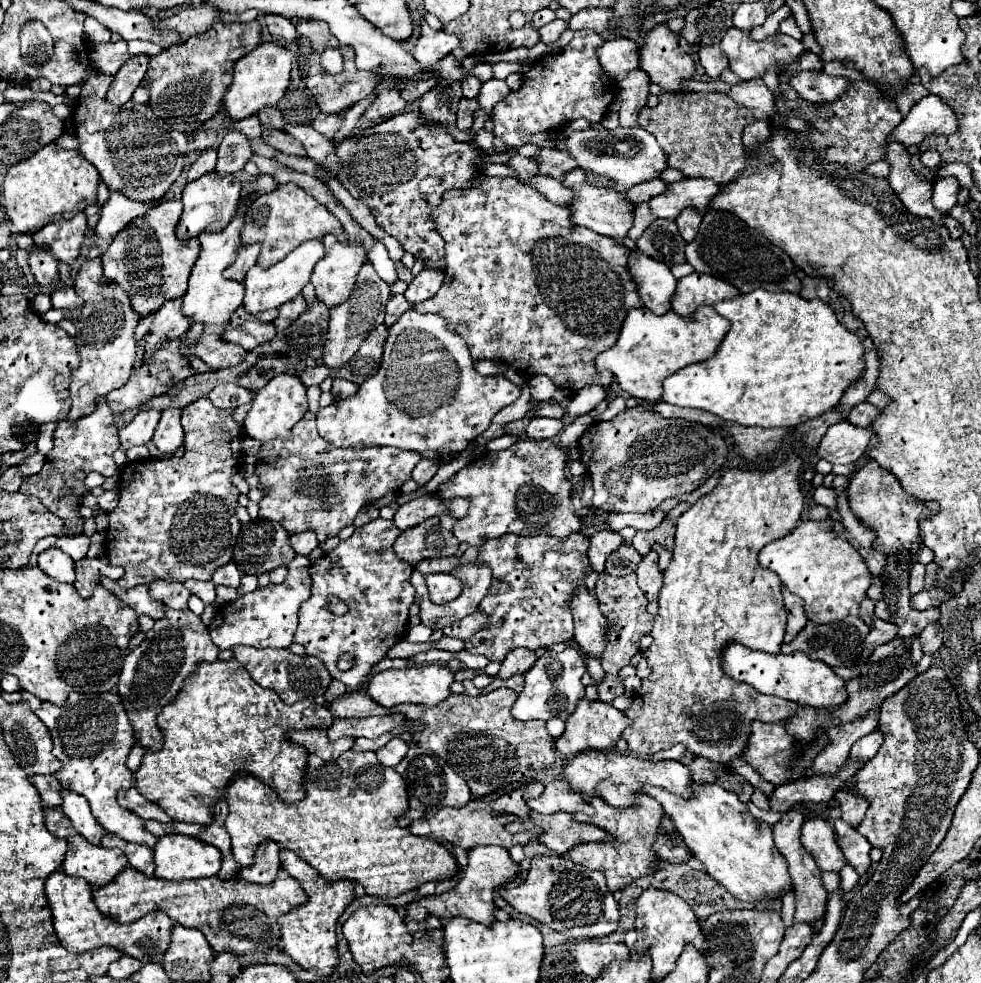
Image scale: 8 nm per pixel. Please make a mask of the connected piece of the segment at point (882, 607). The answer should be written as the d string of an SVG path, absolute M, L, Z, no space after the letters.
M897 553L897 555L887 555L887 567L885 573L881 573L881 581L883 581L883 597L877 601L875 605L875 615L879 619L891 621L899 627L899 637L907 639L913 635L919 635L929 623L939 619L939 609L925 609L925 611L917 611L909 605L911 593L909 593L909 571L911 571L911 553Z

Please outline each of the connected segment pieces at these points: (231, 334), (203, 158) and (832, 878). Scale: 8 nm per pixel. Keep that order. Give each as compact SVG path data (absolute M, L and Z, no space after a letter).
M247 321L241 327L233 327L233 325L225 325L225 339L243 339L243 347L247 351L251 351L253 347L271 341L275 337L275 327L271 323L261 323L261 321Z
M205 149L205 151L201 151L199 157L197 157L197 161L191 165L191 169L187 173L187 181L195 181L197 177L213 171L215 163L217 163L217 149Z
M821 872L821 878L828 893L832 893L837 890L840 883L840 876L835 872Z

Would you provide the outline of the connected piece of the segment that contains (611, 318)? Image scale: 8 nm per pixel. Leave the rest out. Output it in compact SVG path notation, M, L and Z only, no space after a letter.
M479 177L475 181L473 187L469 189L449 189L443 193L443 201L439 205L439 209L433 211L433 221L435 221L435 229L439 231L439 235L445 239L445 281L441 285L441 289L429 297L427 301L421 301L415 305L415 309L419 313L437 313L441 317L445 317L451 327L467 341L469 351L473 361L501 361L509 367L513 367L515 371L519 371L521 375L547 375L557 387L561 389L583 389L585 385L591 383L599 383L601 387L609 387L611 385L611 375L607 373L599 373L595 369L595 357L601 351L607 351L611 345L615 345L621 323L627 315L627 311L631 307L641 307L641 299L635 291L635 283L631 281L629 269L627 269L627 251L621 245L619 239L609 239L609 237L601 237L585 227L577 227L571 223L569 219L569 209L561 207L561 205L553 205L545 195L537 193L537 189L529 187L529 185L521 185L517 179L513 177Z

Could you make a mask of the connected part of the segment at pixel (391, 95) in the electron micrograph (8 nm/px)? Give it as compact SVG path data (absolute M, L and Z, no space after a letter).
M381 89L377 93L377 99L365 111L365 117L381 119L381 117L391 117L391 115L403 113L405 109L407 109L407 103L401 99L399 89Z

